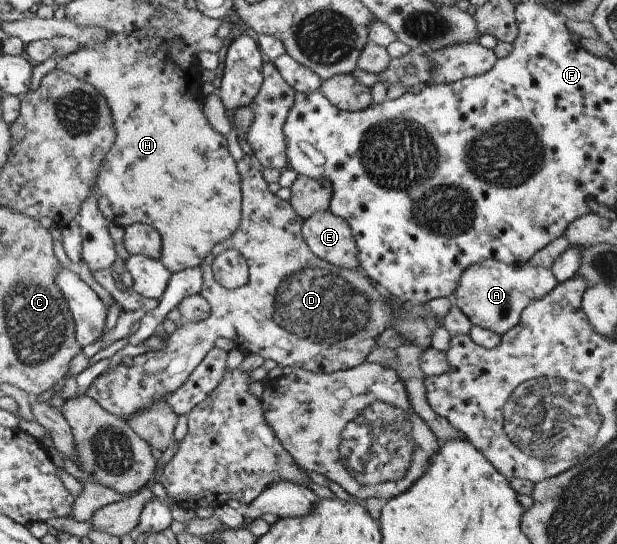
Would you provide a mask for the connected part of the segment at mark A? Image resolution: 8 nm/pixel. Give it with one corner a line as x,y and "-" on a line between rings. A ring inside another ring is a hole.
482,260
462,270
456,290
451,297
453,304
474,326
490,330
498,336
516,326
525,306
548,294
559,283
551,268
528,266
528,263
506,266
496,260

